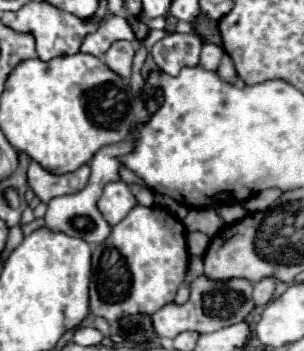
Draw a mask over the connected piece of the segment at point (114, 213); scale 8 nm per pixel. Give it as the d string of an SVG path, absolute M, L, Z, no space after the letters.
M117 180L117 182L109 182L103 188L103 196L99 200L99 210L111 226L121 222L135 206L137 206L137 200L131 194L129 184Z

